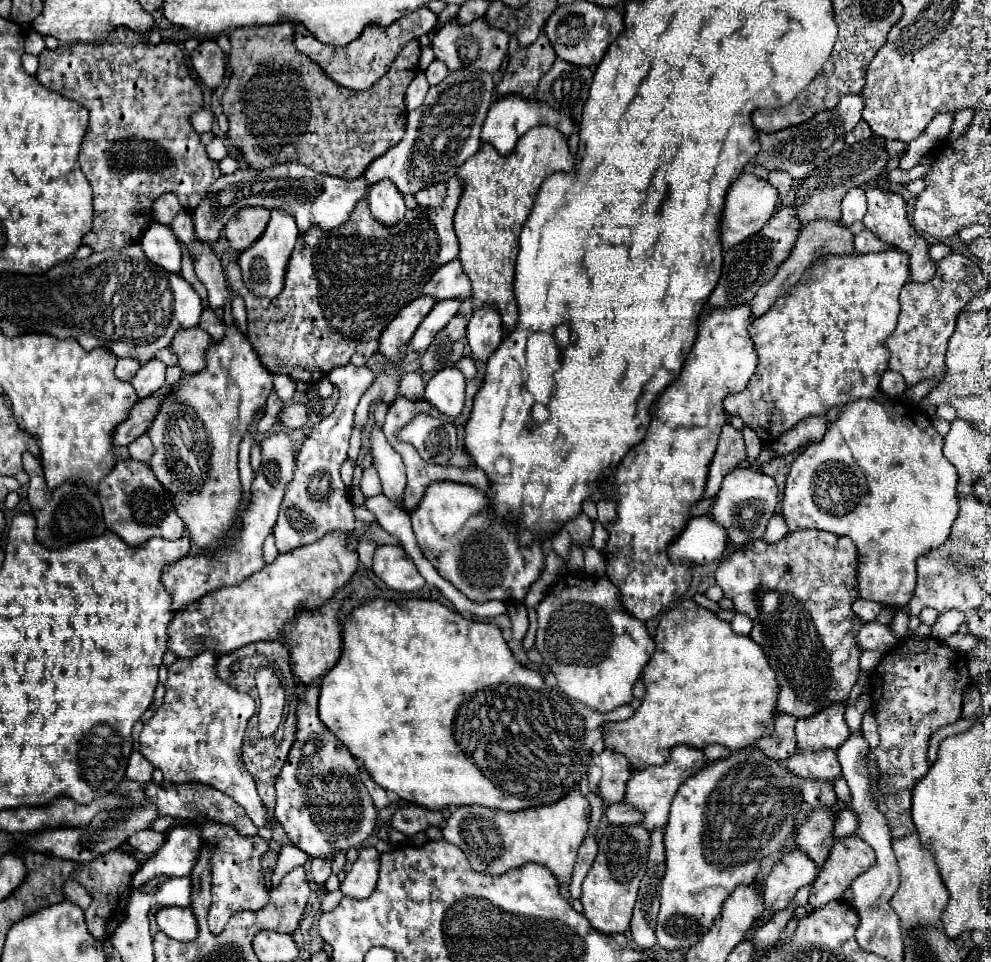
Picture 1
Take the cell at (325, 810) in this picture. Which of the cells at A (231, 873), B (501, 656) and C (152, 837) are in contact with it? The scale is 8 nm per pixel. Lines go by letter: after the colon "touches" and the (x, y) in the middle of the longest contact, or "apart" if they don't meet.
A: apart
B: touches (331, 730)
C: apart

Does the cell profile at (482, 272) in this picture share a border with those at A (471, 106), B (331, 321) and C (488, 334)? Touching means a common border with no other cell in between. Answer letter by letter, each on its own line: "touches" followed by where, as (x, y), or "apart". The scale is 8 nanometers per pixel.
A: touches (468, 159)
B: touches (454, 213)
C: touches (496, 310)

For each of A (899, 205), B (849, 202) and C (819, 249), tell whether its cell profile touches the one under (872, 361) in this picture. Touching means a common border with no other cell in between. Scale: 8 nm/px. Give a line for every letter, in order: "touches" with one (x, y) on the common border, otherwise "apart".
A: touches (908, 259)
B: apart
C: touches (801, 276)

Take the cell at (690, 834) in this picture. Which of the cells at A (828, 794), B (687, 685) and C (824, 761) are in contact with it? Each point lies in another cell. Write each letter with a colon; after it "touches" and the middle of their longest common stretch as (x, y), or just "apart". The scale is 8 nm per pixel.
A: touches (801, 792)
B: touches (742, 748)
C: touches (791, 771)

